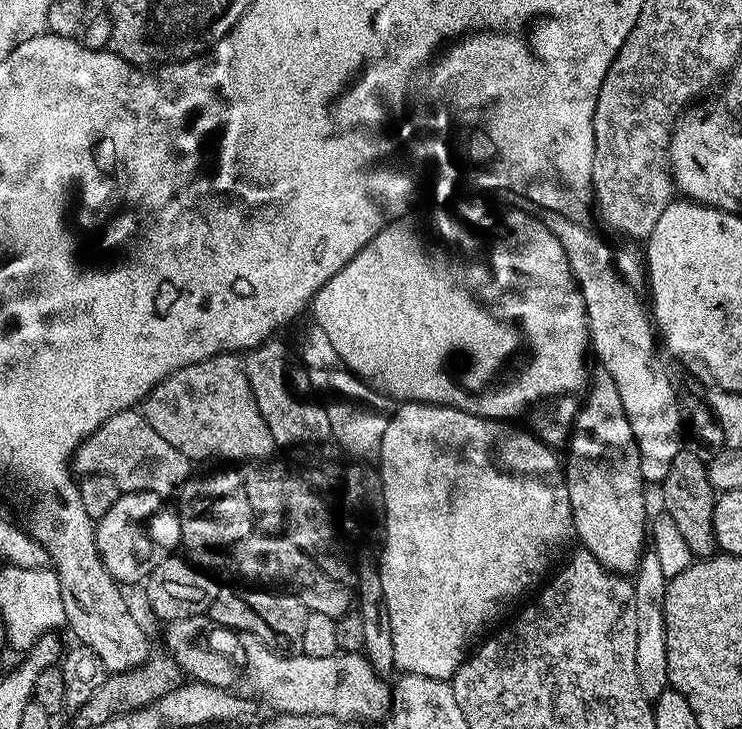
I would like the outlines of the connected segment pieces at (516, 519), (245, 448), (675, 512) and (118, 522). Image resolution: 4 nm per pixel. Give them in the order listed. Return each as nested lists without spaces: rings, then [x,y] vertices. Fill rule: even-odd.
[[[404,402],[393,411],[390,426],[386,426],[386,434],[382,434],[378,457],[384,487],[384,553],[379,553],[378,563],[382,594],[386,598],[386,610],[390,614],[390,634],[394,638],[394,662],[401,673],[422,674],[422,678],[451,681],[453,674],[468,659],[477,641],[489,631],[488,620],[496,621],[496,616],[500,616],[500,612],[504,612],[504,608],[512,604],[512,596],[520,596],[520,592],[524,592],[528,584],[535,584],[540,588],[536,583],[536,576],[540,576],[540,572],[551,577],[565,563],[573,547],[571,544],[574,543],[570,495],[561,457],[556,457],[552,452],[555,451],[549,445],[512,422],[487,420],[457,408],[444,408],[441,404]],[[488,564],[500,564],[500,572],[488,572]]]
[[[221,354],[208,360],[194,362],[177,372],[171,372],[167,378],[142,401],[142,414],[157,434],[162,434],[166,442],[187,456],[189,461],[208,460],[211,456],[221,456],[224,460],[268,460],[272,451],[277,451],[276,439],[266,426],[266,418],[258,410],[254,392],[244,373],[244,365],[235,355]]]
[[[680,450],[672,456],[672,465],[662,483],[664,489],[663,511],[674,518],[678,531],[686,546],[690,546],[693,557],[707,558],[717,551],[714,534],[714,506],[718,495],[716,487],[708,477],[708,465],[692,452]]]
[[[149,492],[121,494],[110,510],[95,521],[96,549],[106,570],[121,585],[139,585],[165,558],[181,547],[180,518],[165,497]]]

